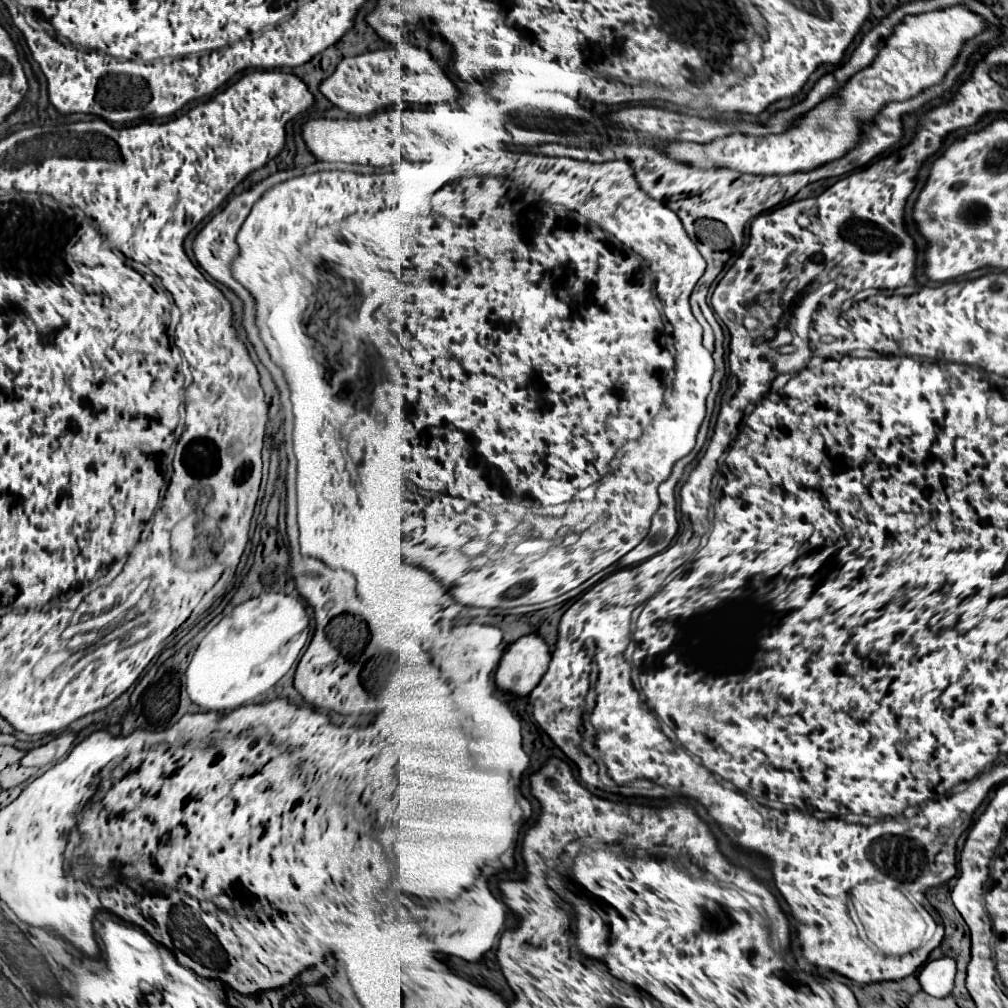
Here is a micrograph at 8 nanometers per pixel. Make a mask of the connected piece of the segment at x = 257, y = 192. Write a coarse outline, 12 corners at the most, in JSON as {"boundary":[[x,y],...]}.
{"boundary":[[303,169],[279,171],[233,197],[195,237],[203,271],[245,303],[245,337],[257,341],[255,297],[231,275],[235,235],[253,203]]}

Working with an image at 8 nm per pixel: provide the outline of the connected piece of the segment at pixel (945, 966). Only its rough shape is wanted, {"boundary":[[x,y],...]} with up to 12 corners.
{"boundary":[[927,961],[919,971],[921,989],[933,997],[953,991],[957,961]]}

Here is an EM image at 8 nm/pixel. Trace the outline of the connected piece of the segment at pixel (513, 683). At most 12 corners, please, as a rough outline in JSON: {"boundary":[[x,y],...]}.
{"boundary":[[525,635],[495,673],[501,691],[525,697],[545,675],[551,651]]}

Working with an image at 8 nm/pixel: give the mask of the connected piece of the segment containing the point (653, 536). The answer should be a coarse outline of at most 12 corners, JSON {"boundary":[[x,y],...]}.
{"boundary":[[699,451],[675,463],[659,487],[661,507],[647,537],[615,569],[637,565],[665,551],[677,535],[675,487]]}

